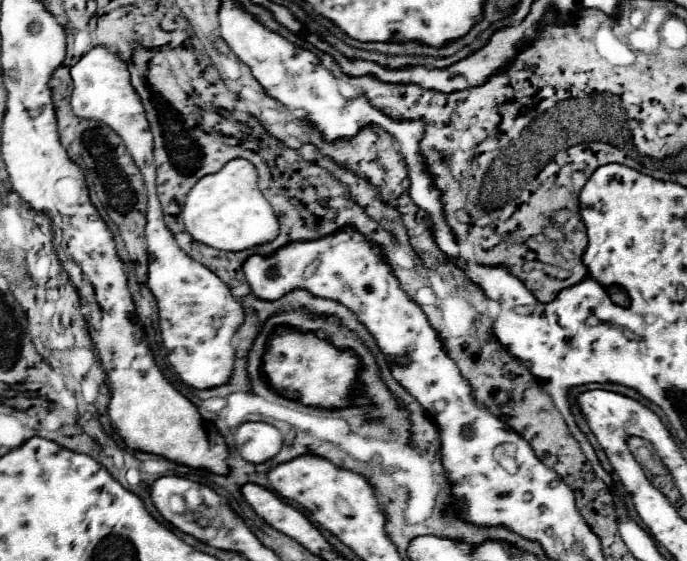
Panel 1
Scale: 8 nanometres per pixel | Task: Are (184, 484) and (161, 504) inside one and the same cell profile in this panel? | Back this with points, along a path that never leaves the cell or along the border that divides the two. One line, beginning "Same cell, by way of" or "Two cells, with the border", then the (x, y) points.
Same cell, by way of (164, 494)

